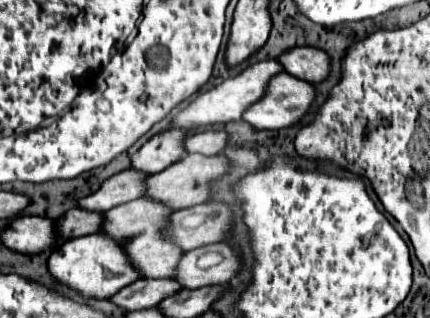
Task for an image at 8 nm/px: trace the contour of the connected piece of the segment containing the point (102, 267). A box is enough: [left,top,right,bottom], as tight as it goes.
[48,234,138,298]

